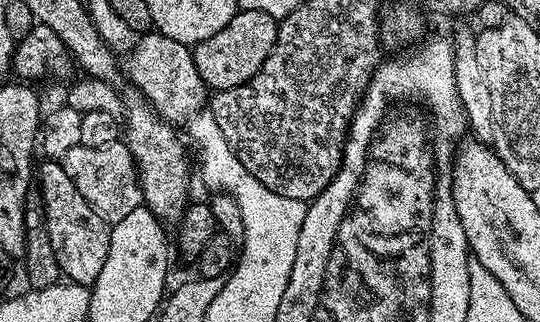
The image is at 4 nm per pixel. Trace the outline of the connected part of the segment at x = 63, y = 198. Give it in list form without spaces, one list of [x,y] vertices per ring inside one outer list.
[[[44,159],[42,163],[37,168],[37,187],[44,199],[44,218],[59,271],[72,284],[94,285],[109,254],[110,227],[103,216],[81,198],[60,161]]]

